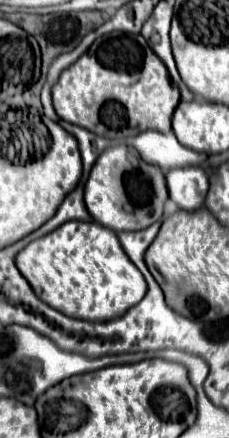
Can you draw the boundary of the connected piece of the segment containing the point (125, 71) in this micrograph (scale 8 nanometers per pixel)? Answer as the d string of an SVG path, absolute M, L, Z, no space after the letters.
M113 32L113 36L97 38L91 48L61 76L53 86L53 106L61 120L83 126L93 134L109 138L113 142L123 142L129 136L135 136L143 130L171 132L171 116L179 104L179 88L171 82L165 64L149 48L147 40L139 34Z

